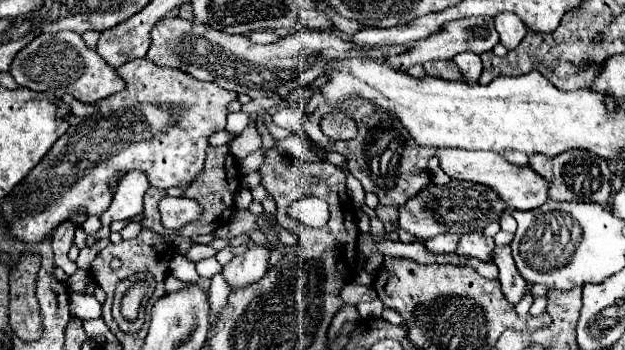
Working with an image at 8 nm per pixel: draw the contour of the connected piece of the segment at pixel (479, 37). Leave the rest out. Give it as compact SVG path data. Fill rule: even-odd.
M468 17L468 19L454 21L454 23L446 23L440 31L430 35L426 41L412 43L406 53L396 55L396 57L388 57L386 63L394 65L396 69L404 69L406 71L414 63L424 63L424 61L430 61L430 59L452 59L454 55L464 53L464 51L472 51L472 53L480 55L480 53L490 51L496 43L498 43L498 33L494 29L494 19L488 19L488 17Z

